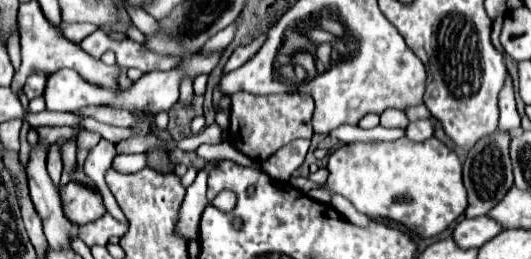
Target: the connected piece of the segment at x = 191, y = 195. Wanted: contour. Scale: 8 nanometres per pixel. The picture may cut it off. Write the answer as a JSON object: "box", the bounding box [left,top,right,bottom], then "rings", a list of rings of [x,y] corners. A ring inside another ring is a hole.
{"box":[175,174,207,240],"rings":[[[197,174],[195,182],[187,188],[183,204],[179,208],[179,218],[177,218],[177,226],[175,232],[177,236],[183,236],[183,240],[193,240],[197,238],[199,232],[199,220],[201,220],[201,212],[207,204],[205,198],[205,190],[207,190],[207,174]]]}

